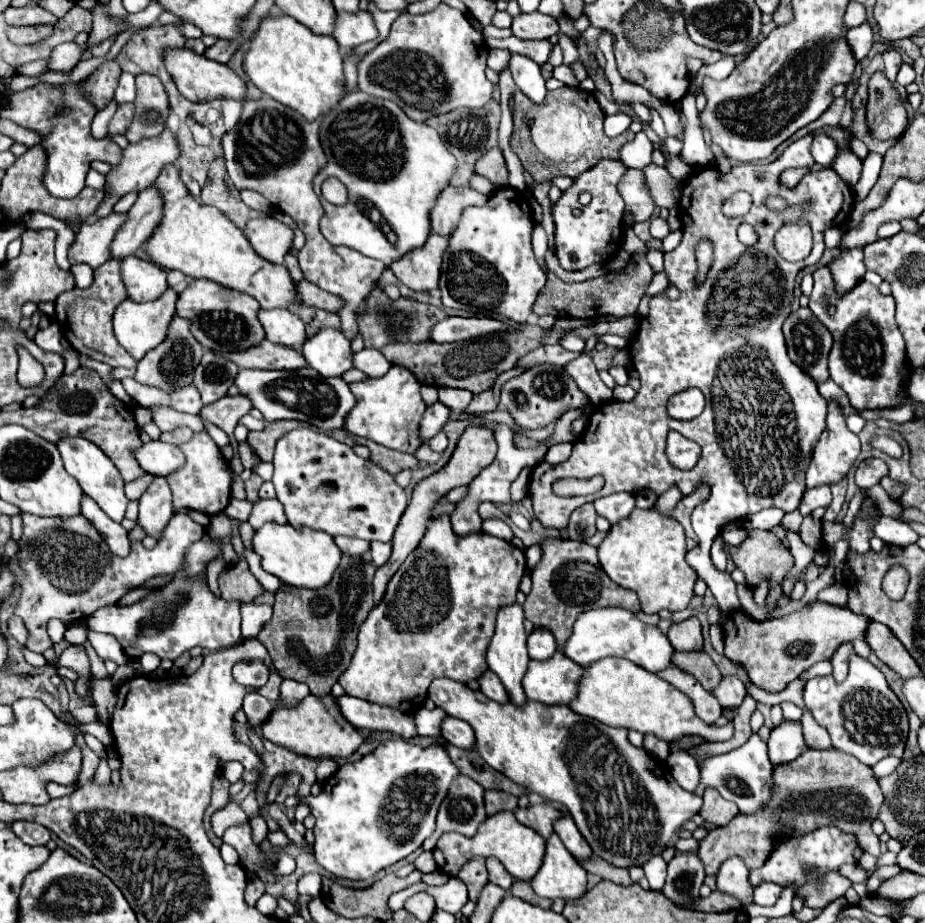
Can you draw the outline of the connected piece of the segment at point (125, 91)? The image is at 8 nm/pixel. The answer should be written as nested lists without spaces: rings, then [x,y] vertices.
[[[123,72],[121,78],[119,78],[119,86],[115,90],[115,98],[113,98],[117,104],[123,104],[123,102],[133,102],[135,100],[135,76],[129,74],[129,72]]]

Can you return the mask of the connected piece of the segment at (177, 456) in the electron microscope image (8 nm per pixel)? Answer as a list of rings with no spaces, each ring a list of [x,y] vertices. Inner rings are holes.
[[[161,440],[145,442],[139,448],[133,448],[131,454],[139,466],[153,476],[167,476],[169,472],[175,472],[175,468],[183,466],[183,454],[179,448]]]

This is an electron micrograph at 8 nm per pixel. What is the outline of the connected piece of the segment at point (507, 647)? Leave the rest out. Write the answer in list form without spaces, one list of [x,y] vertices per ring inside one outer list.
[[[511,604],[511,606],[503,606],[497,612],[497,622],[495,622],[495,634],[487,646],[487,666],[501,678],[509,700],[513,700],[517,706],[521,706],[527,698],[521,686],[523,674],[527,672],[527,664],[529,664],[529,654],[527,654],[527,634],[523,628],[523,608],[519,604]]]

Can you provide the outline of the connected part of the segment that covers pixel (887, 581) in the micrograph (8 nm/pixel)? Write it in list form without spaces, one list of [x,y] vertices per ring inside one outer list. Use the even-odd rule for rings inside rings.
[[[891,566],[883,578],[883,592],[891,600],[901,600],[907,590],[907,570],[903,566]]]

